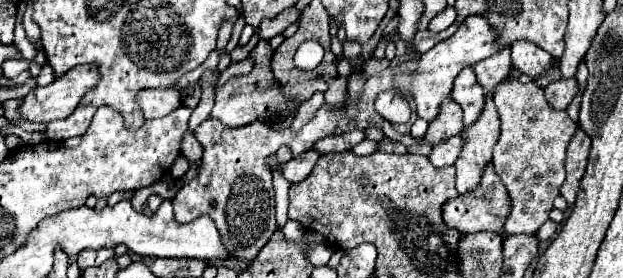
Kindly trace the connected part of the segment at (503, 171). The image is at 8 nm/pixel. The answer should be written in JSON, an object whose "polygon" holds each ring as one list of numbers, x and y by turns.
{"polygon":[[509,77,497,85,493,101,501,119,501,137,493,151,493,165,513,201,511,215,505,221,505,233,533,235,549,219,553,199,565,181,565,153,579,125,565,111,549,105,543,87,535,81,523,85,517,77]]}

